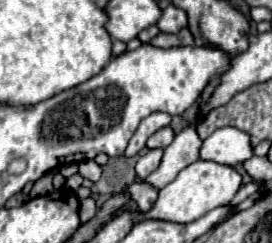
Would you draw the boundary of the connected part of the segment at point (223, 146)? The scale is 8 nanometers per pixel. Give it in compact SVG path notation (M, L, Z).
M232 126L210 134L200 148L200 160L212 160L226 166L242 164L244 160L252 158L252 154L250 136Z

